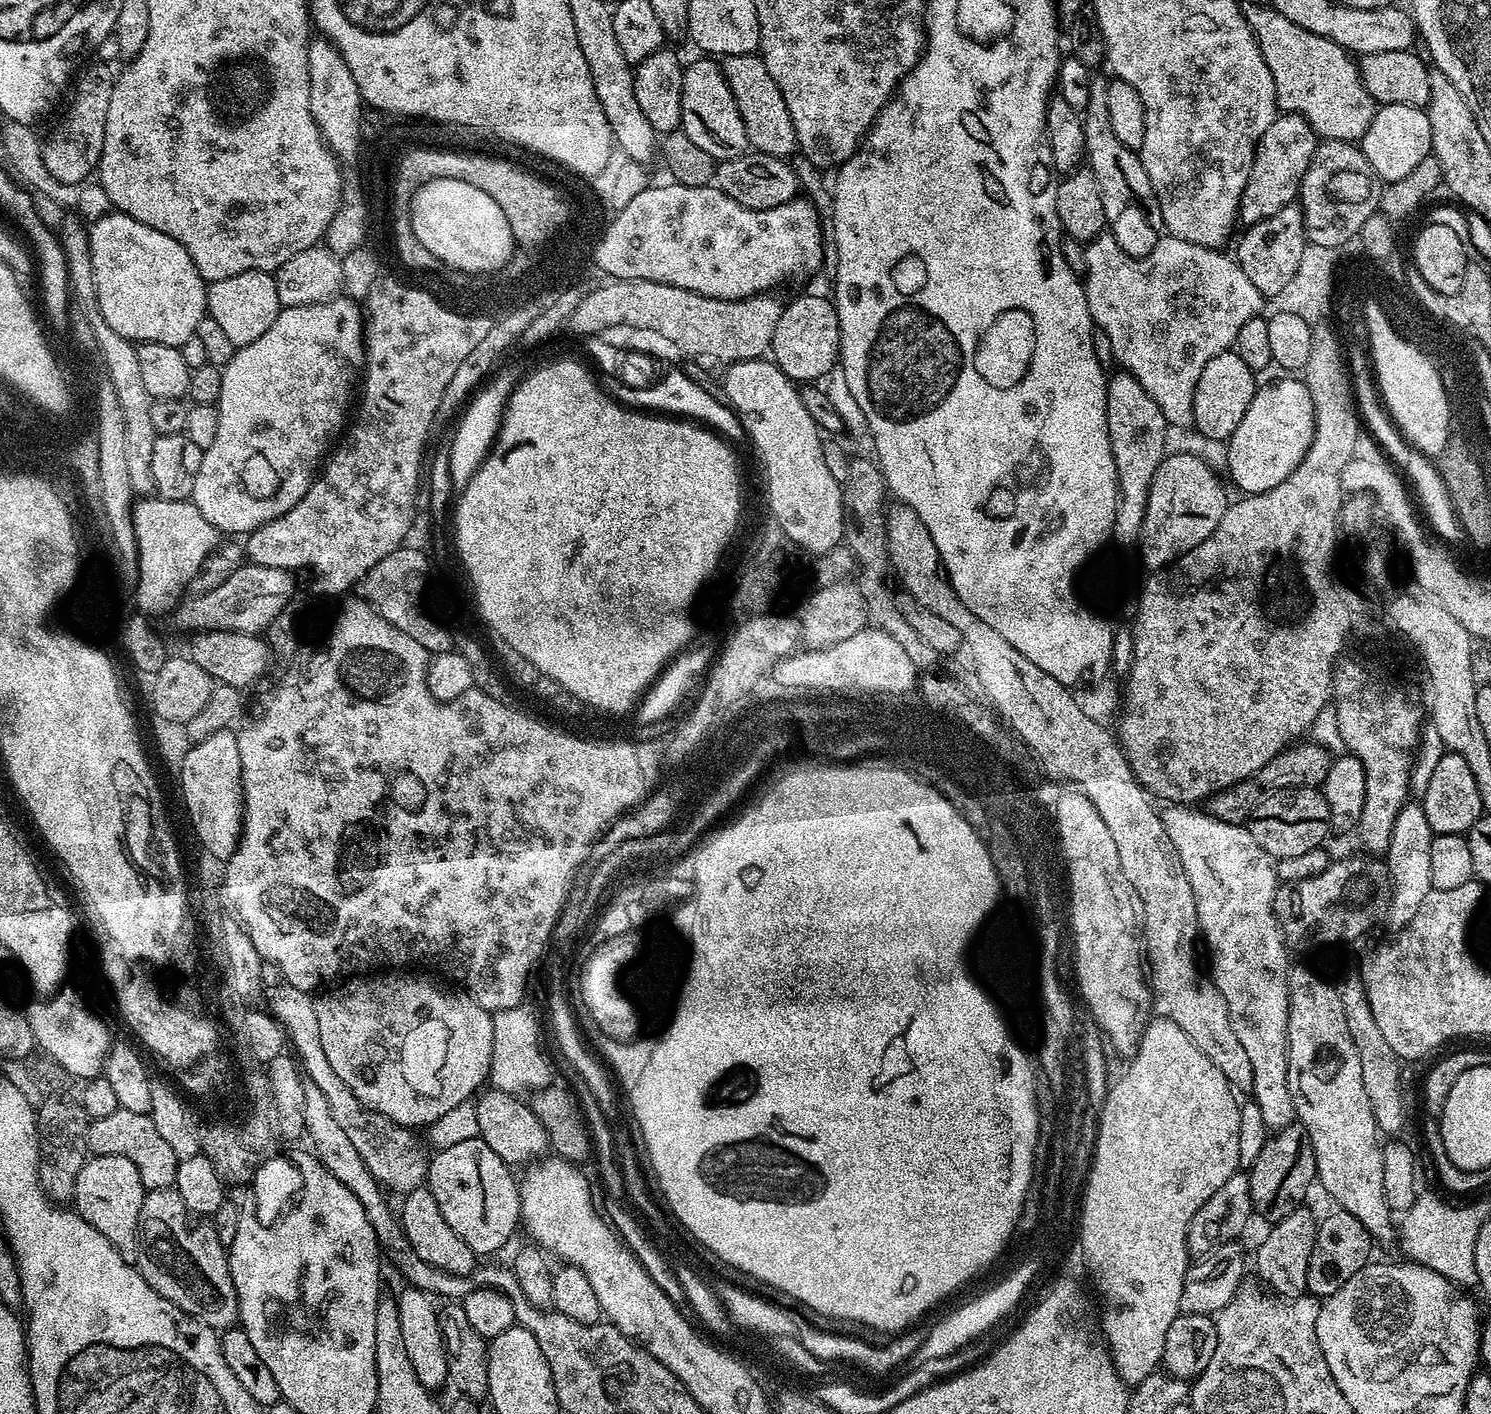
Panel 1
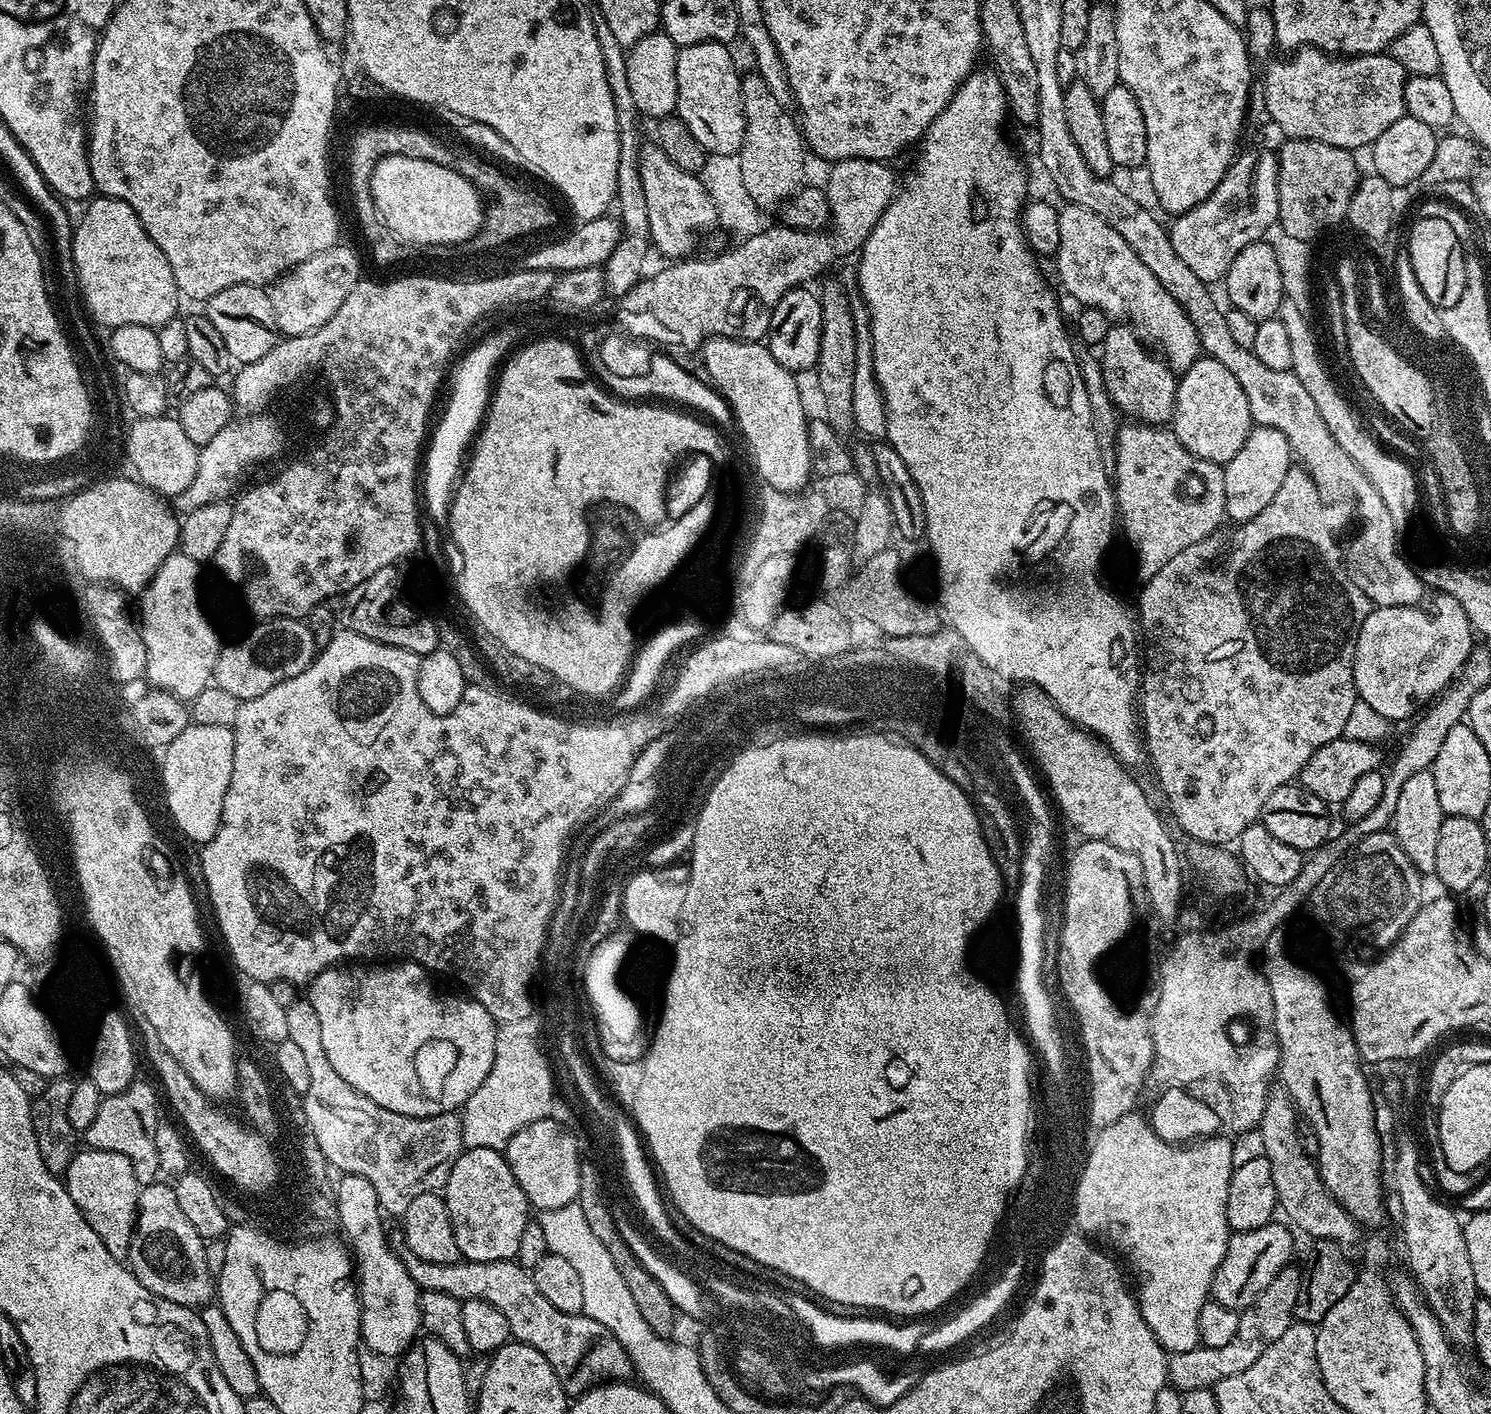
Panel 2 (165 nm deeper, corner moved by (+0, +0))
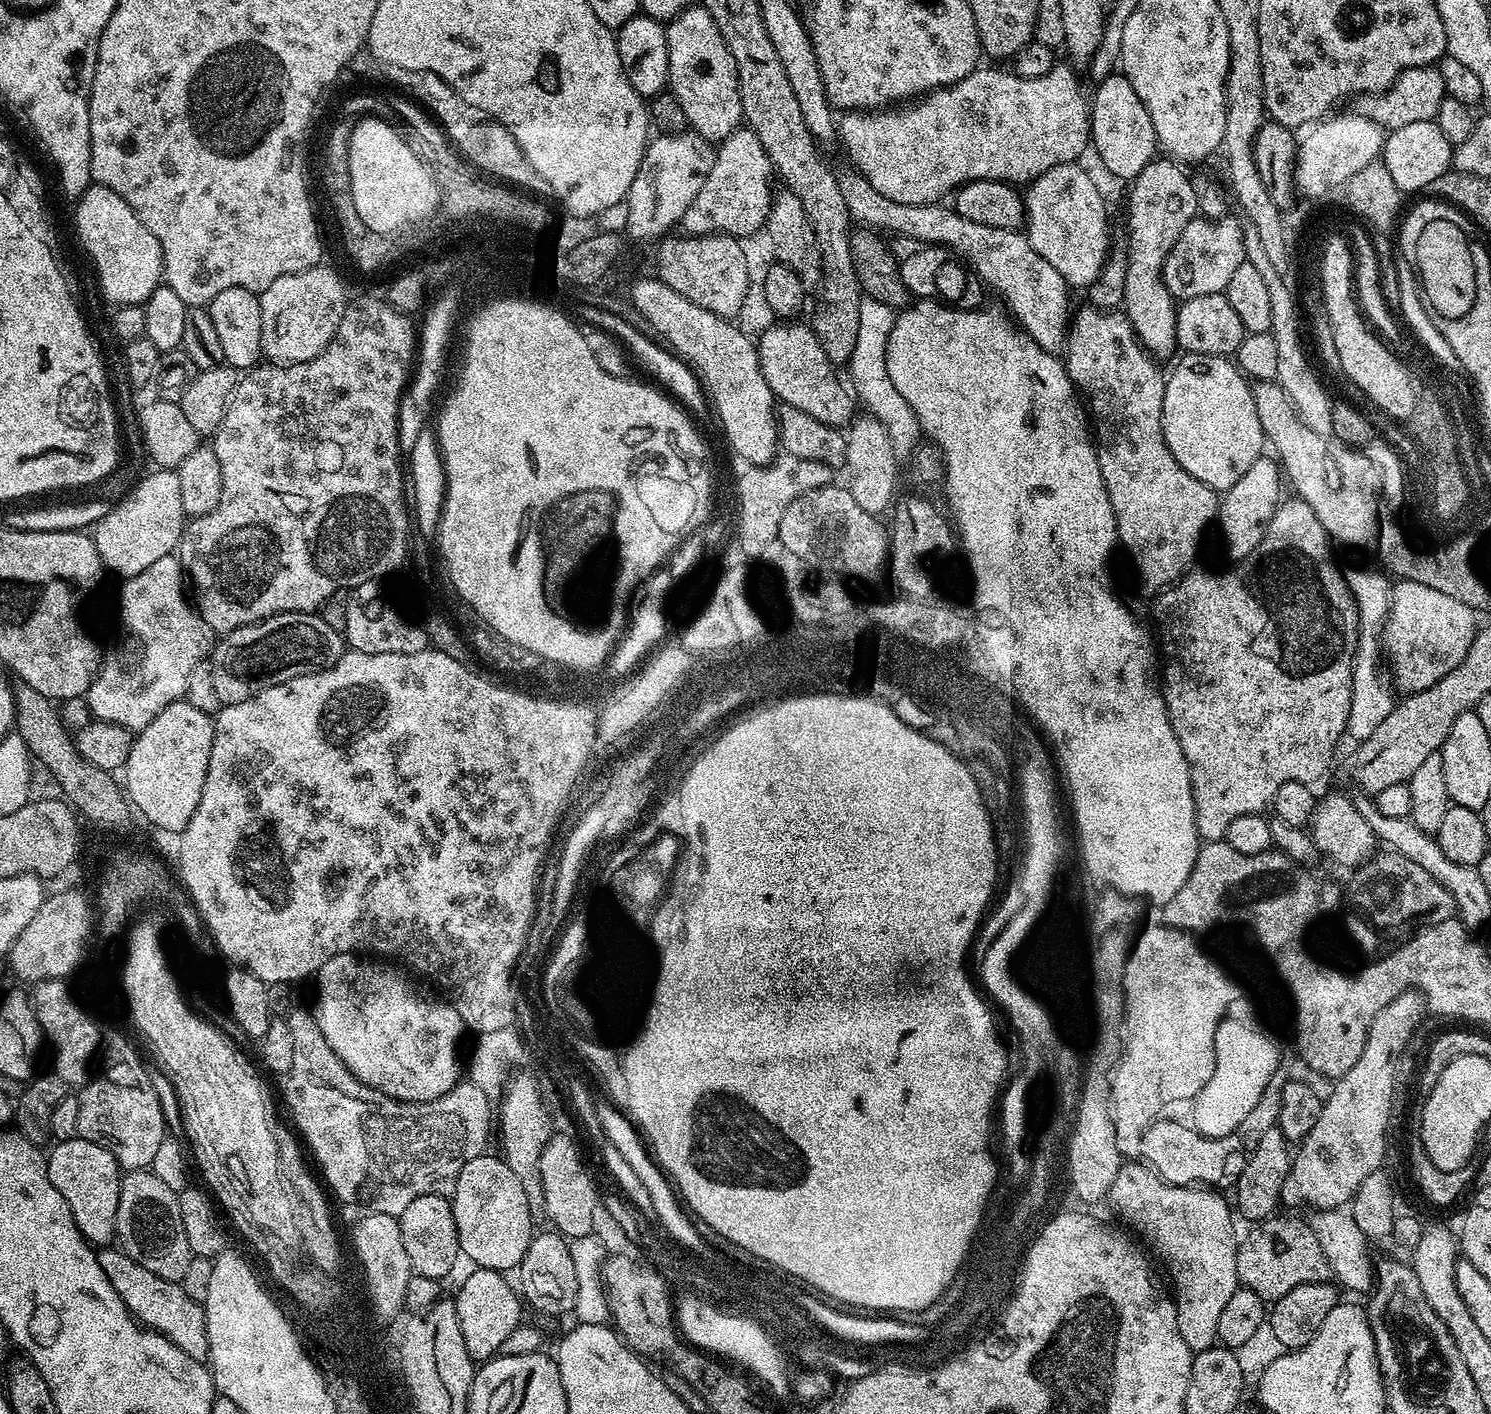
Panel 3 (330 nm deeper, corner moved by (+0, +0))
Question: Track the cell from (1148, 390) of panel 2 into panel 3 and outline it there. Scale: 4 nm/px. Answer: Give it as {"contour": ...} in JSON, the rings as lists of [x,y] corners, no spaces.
{"contour":[[[1171,158],[1151,160],[1131,181],[1128,192],[1128,248],[1126,255],[1126,282],[1122,311],[1132,323],[1136,337],[1145,352],[1153,357],[1168,356],[1177,351],[1176,309],[1177,301],[1166,290],[1164,263],[1174,250],[1182,230],[1198,216],[1198,188],[1177,161]]]}

